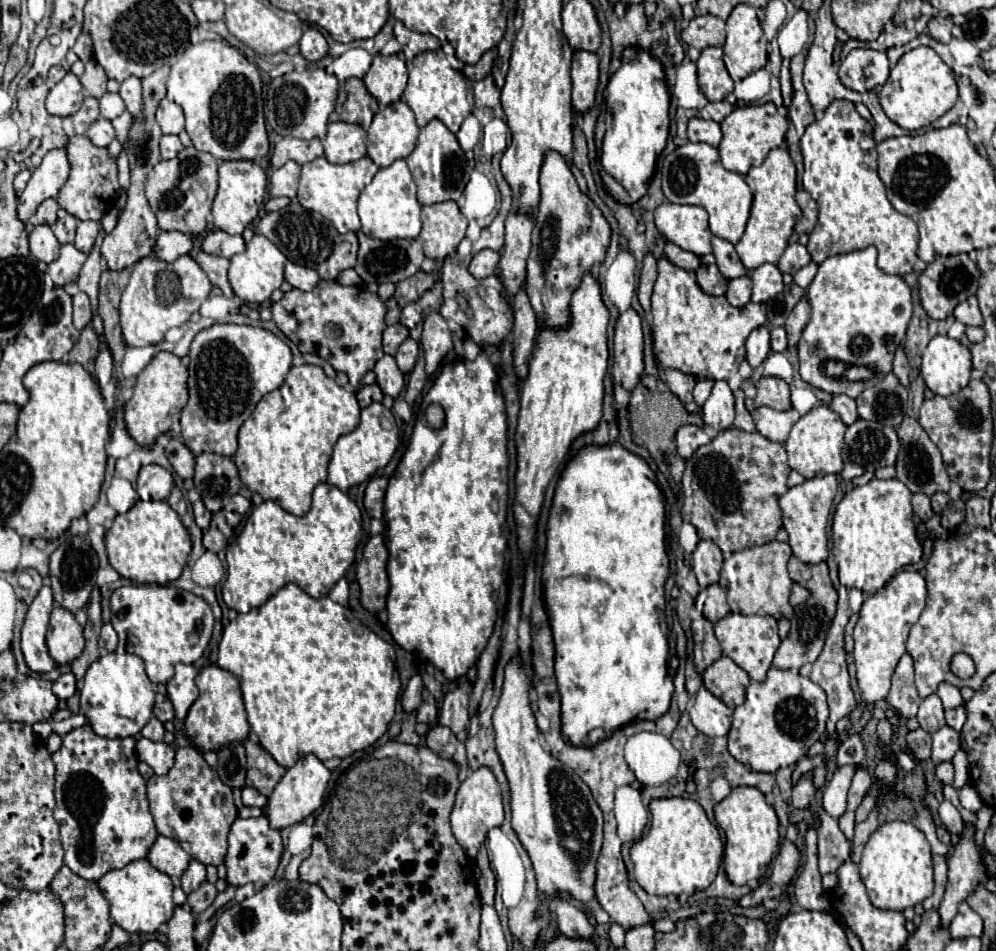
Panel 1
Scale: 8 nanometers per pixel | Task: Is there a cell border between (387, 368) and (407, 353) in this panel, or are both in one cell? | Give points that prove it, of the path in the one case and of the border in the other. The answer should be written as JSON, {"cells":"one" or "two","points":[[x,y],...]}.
{"cells":"two","points":[[394,356],[397,365],[399,366],[399,369],[406,376]]}

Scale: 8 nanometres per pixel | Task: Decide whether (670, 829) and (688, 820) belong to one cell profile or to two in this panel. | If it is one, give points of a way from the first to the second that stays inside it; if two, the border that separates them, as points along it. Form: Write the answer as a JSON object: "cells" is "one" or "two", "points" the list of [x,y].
{"cells":"one","points":[[678,826]]}

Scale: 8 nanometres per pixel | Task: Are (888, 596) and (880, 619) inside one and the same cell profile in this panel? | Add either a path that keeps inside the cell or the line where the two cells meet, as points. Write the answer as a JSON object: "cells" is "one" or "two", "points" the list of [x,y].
{"cells":"one","points":[[891,608]]}

